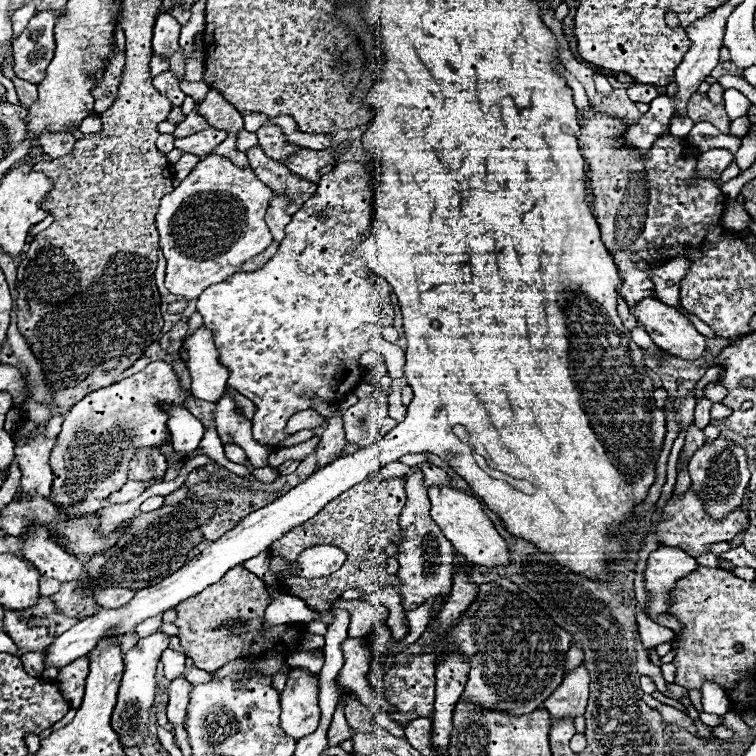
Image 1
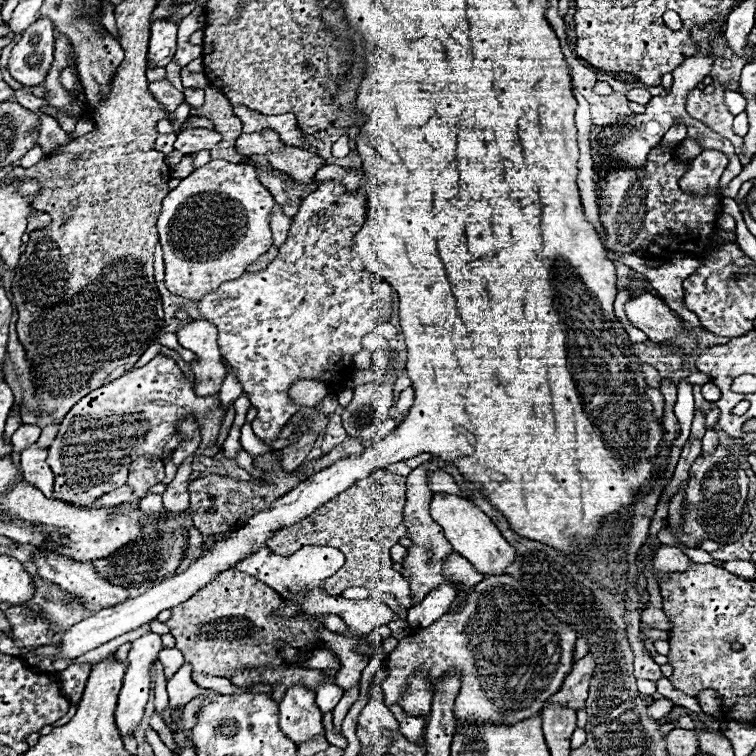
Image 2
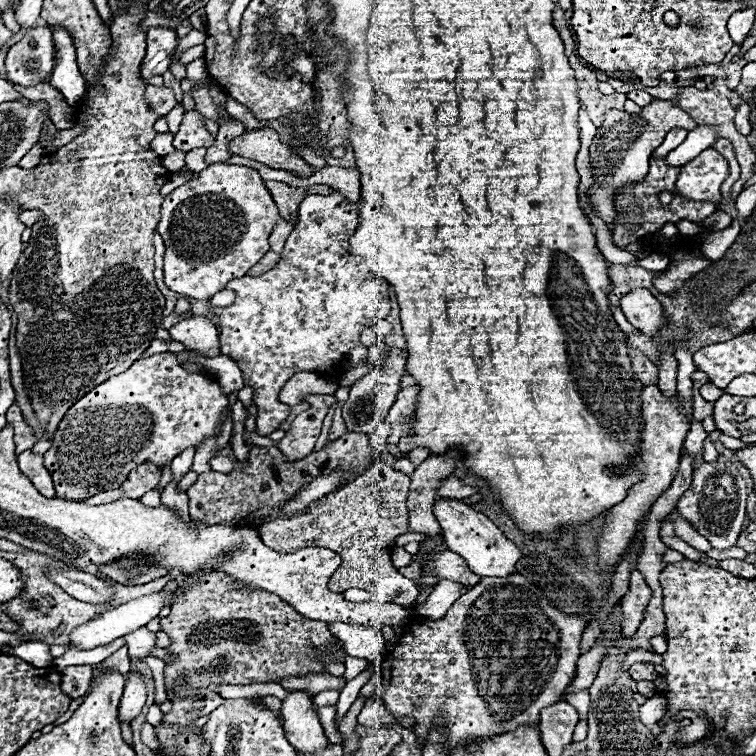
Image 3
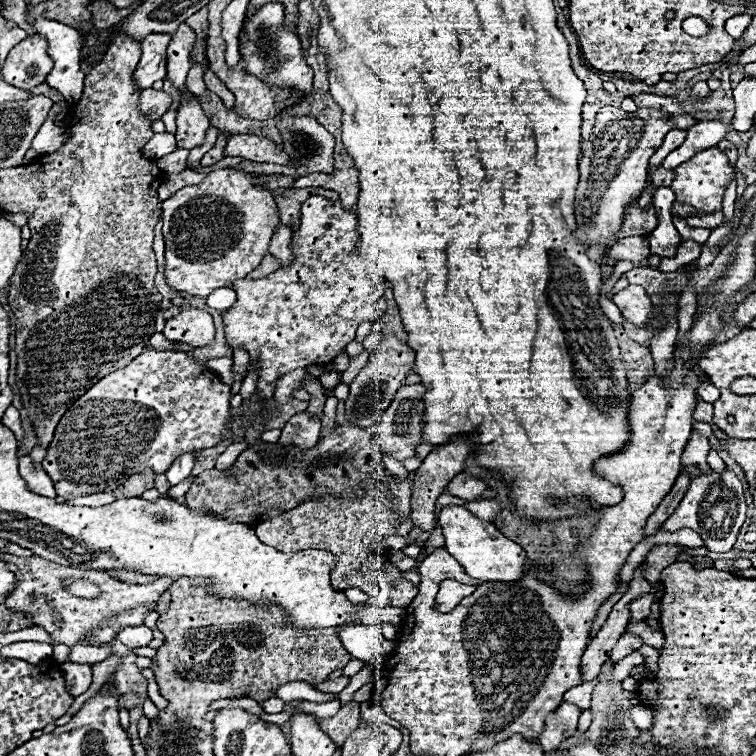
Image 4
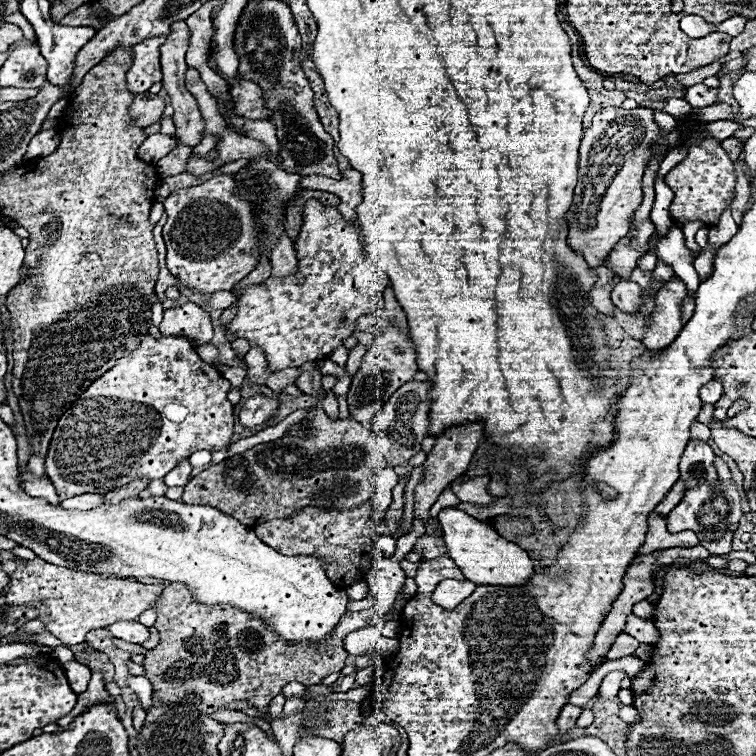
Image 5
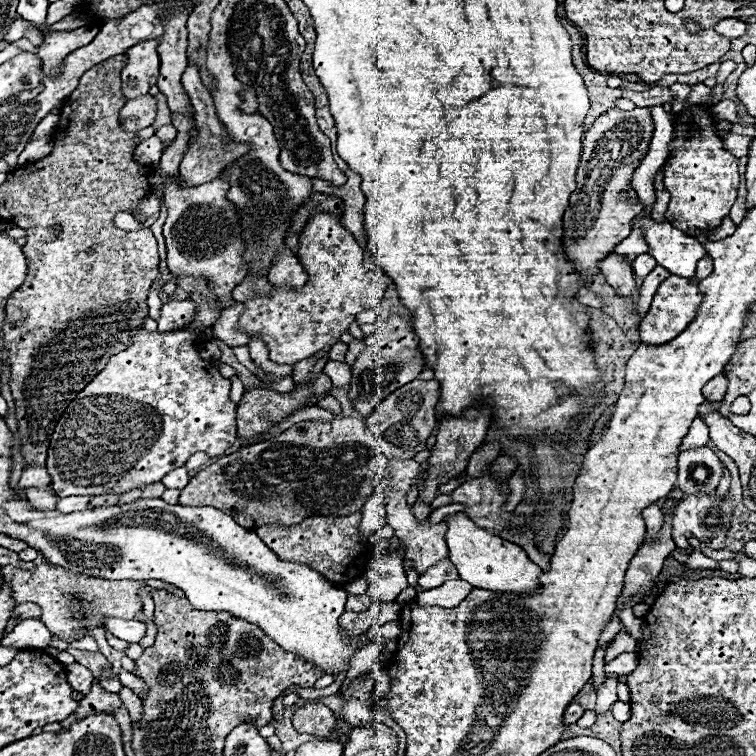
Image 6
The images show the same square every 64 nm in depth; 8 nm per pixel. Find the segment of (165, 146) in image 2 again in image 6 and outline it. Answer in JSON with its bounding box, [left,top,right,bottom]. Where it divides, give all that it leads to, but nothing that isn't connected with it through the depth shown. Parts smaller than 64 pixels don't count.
[134,135,165,168]

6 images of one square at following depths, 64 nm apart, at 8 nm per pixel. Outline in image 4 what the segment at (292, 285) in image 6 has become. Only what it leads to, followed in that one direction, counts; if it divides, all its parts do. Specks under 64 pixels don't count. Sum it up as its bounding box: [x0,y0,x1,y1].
[270,226,292,268]

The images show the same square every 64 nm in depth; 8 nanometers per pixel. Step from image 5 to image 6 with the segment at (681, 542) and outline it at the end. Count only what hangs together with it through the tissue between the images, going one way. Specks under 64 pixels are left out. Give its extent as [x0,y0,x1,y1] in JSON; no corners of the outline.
[644,504,664,538]

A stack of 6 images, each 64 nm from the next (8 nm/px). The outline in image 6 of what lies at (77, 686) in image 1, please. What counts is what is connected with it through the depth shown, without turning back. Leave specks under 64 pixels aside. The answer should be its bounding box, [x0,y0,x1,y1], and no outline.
[66,664,94,694]

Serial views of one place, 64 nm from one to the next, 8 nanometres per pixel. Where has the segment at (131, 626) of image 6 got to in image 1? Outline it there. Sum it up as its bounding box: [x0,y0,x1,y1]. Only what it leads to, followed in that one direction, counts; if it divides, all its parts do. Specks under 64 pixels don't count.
[112,632,168,748]

